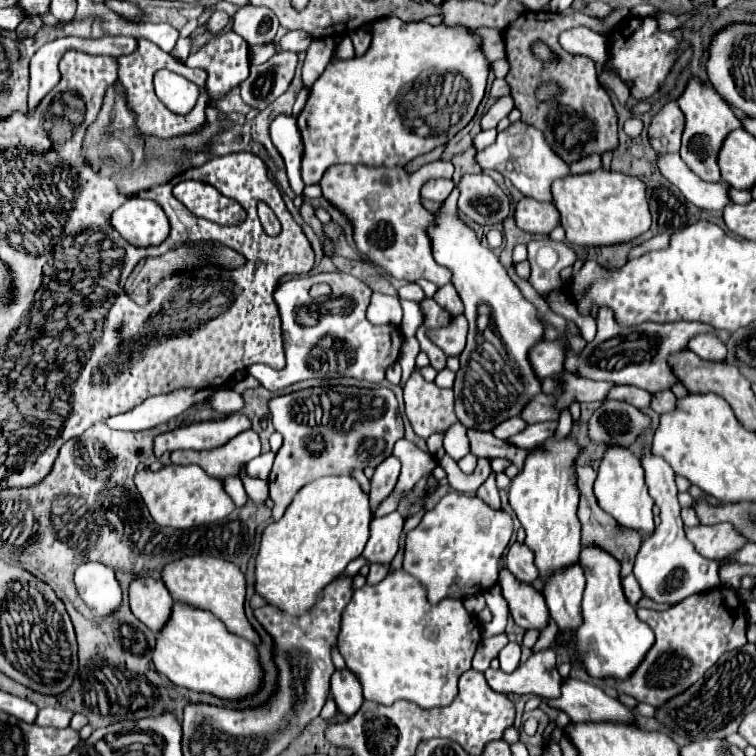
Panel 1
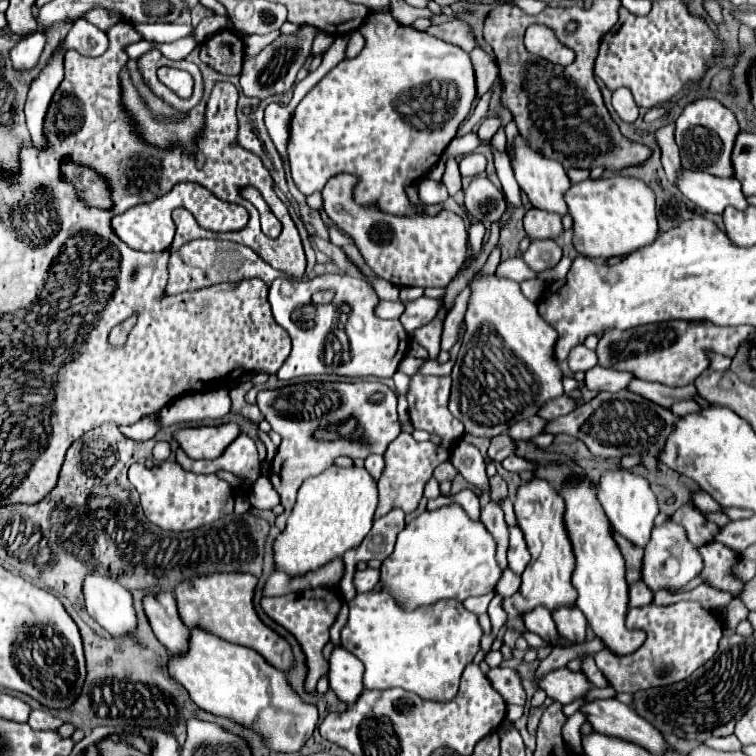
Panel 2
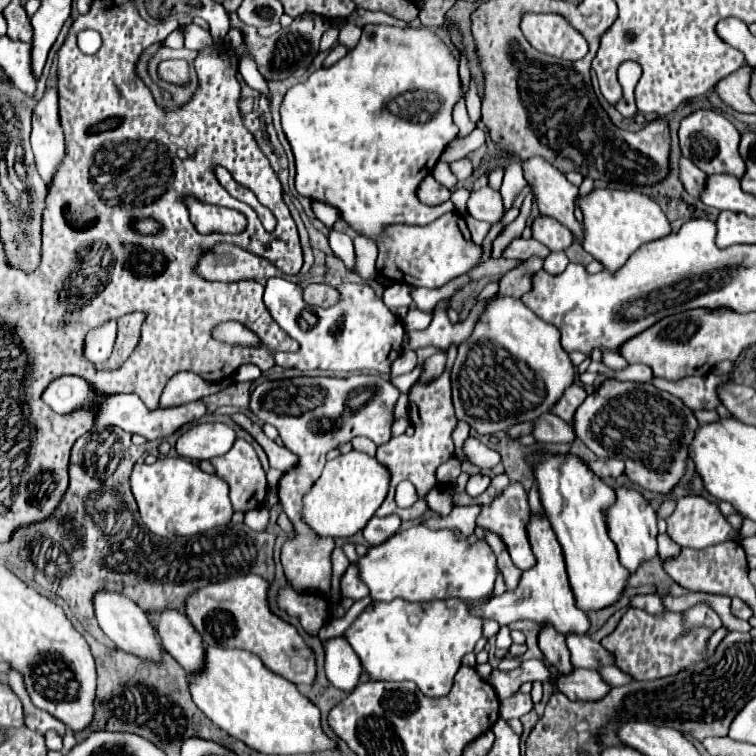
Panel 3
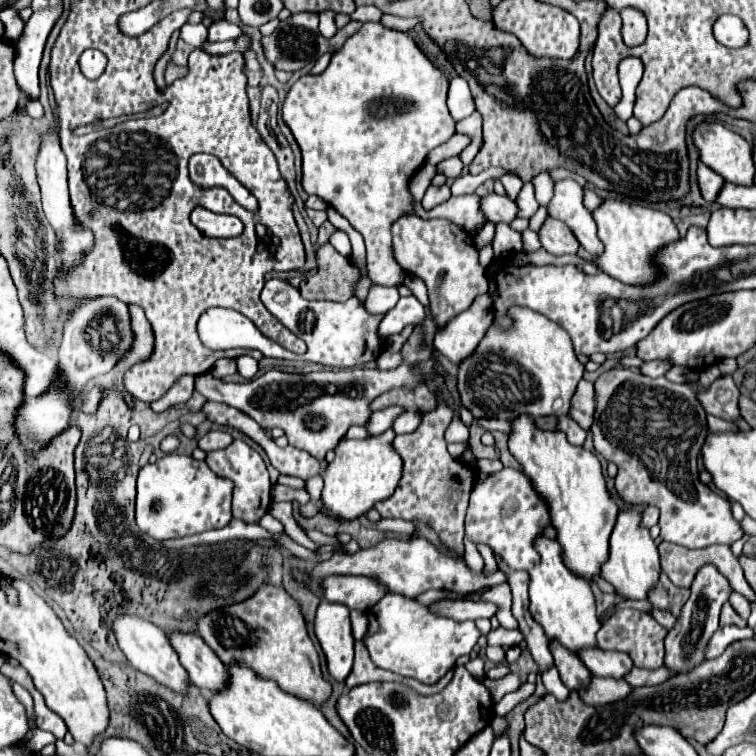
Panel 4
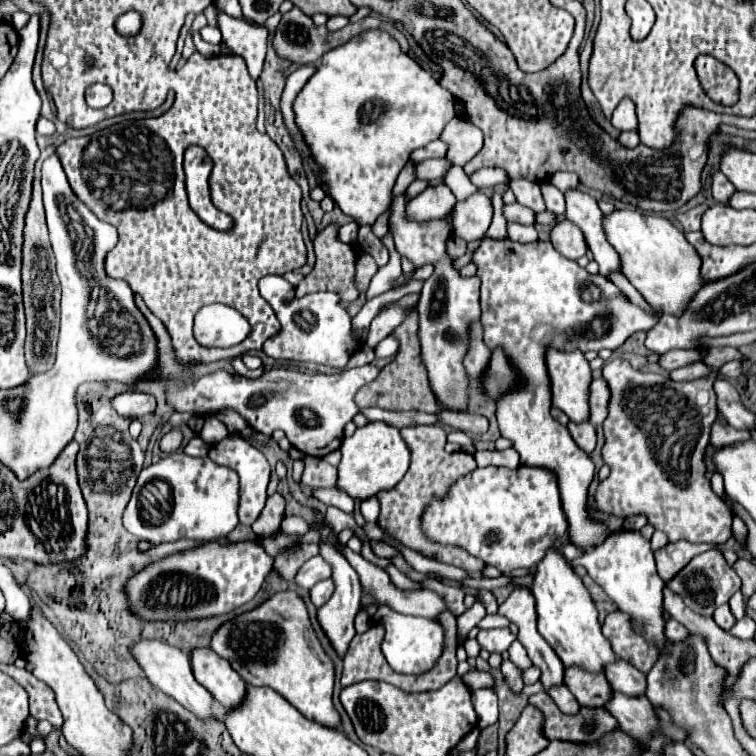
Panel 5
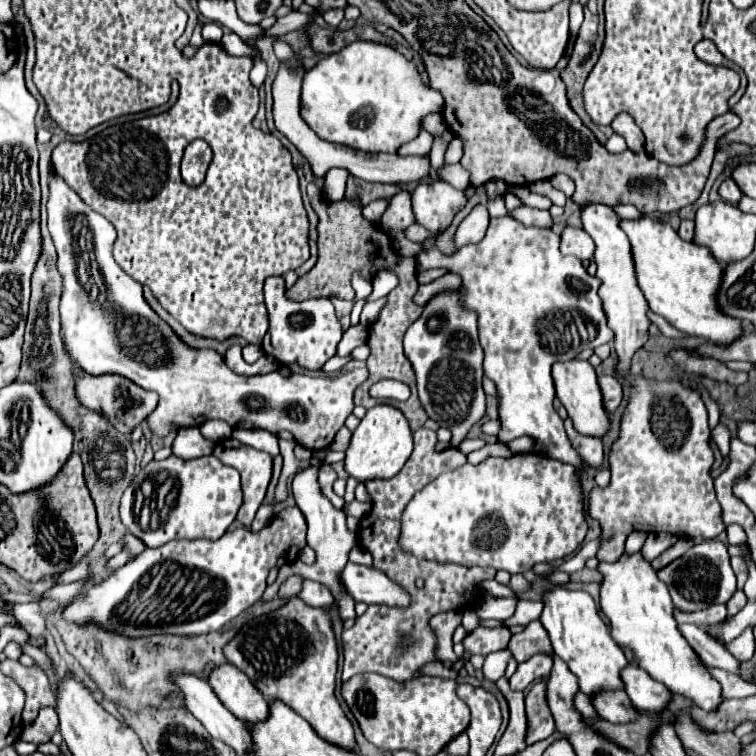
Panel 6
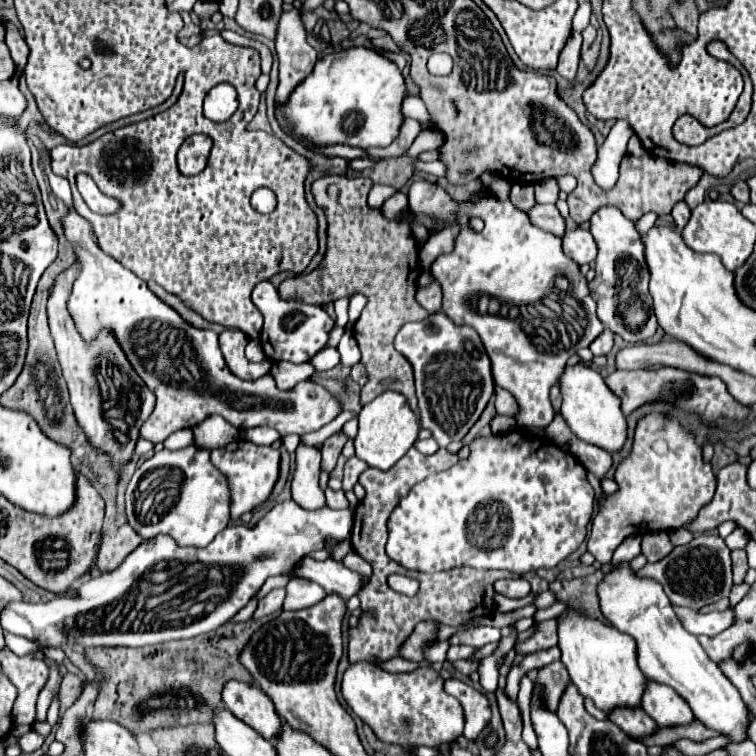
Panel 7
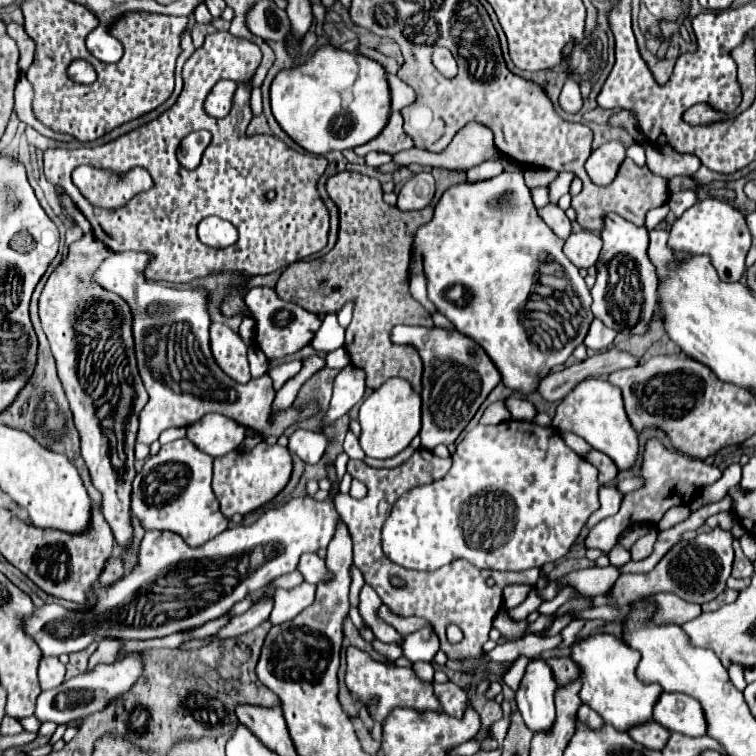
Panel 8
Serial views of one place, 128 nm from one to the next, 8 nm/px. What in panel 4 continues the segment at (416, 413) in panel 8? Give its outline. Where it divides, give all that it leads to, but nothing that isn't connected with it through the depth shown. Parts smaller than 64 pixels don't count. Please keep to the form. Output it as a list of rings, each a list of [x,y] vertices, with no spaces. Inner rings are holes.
[[[386,430],[380,436],[370,436],[366,440],[342,440],[336,446],[336,458],[328,464],[324,472],[322,488],[322,514],[332,520],[356,520],[374,508],[376,502],[392,496],[398,480],[402,476],[402,460],[392,448],[394,430]]]

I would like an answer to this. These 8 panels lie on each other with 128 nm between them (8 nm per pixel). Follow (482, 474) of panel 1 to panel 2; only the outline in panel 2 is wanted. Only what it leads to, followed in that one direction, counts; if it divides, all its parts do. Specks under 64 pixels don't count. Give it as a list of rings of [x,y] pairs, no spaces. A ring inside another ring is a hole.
[[[500,434],[488,448],[488,462],[502,462],[506,456],[510,456],[510,438]]]

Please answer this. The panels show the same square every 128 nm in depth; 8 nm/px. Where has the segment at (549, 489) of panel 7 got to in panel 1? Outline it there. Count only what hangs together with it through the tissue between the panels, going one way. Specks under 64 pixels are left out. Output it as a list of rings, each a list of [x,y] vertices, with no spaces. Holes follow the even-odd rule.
[[[518,542],[510,546],[510,552],[506,556],[506,566],[524,584],[532,584],[540,574],[534,564],[534,552],[530,552],[526,544],[518,544]]]

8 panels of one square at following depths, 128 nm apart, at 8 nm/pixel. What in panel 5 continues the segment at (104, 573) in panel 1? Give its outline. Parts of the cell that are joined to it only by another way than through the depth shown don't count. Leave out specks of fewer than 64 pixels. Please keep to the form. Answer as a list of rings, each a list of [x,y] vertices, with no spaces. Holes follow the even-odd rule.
[[[146,638],[146,640],[138,640],[136,644],[130,646],[130,654],[132,658],[138,662],[138,666],[142,668],[144,676],[158,686],[164,694],[172,696],[176,702],[180,702],[184,708],[188,708],[190,712],[196,712],[198,716],[212,716],[212,696],[206,688],[202,688],[192,674],[190,668],[190,658],[176,646],[156,640],[156,638]]]

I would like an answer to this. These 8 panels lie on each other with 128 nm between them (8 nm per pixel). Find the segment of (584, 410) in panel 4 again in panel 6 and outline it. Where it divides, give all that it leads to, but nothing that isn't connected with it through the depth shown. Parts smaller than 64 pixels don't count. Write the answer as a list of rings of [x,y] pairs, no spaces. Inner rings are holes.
[[[598,376],[600,392],[602,392],[602,402],[606,412],[614,412],[620,402],[622,402],[622,386],[614,376]]]

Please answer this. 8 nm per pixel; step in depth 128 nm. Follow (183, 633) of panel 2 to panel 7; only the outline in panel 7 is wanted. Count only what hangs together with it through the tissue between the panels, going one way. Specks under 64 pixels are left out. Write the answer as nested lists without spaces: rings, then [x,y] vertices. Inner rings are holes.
[[[228,680],[222,688],[224,706],[250,728],[254,728],[262,738],[274,742],[282,720],[278,718],[272,700],[256,686],[240,680]]]

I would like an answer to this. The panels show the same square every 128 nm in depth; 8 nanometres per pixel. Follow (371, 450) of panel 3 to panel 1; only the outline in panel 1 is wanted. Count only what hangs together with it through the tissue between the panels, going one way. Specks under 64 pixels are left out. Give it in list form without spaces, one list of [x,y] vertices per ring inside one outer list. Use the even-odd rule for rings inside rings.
[[[396,456],[386,458],[374,472],[372,478],[372,494],[370,494],[370,506],[372,506],[372,516],[376,512],[376,508],[390,496],[390,492],[396,486],[400,474],[400,460]]]

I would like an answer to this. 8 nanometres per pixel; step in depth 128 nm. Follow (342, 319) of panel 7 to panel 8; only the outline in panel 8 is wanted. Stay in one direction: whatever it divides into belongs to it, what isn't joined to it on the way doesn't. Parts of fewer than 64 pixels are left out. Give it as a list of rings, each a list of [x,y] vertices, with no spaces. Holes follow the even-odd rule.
[[[328,314],[322,322],[322,330],[318,330],[318,336],[314,336],[312,346],[318,352],[332,352],[336,348],[340,348],[344,344],[344,328],[338,324],[338,316],[336,314]]]

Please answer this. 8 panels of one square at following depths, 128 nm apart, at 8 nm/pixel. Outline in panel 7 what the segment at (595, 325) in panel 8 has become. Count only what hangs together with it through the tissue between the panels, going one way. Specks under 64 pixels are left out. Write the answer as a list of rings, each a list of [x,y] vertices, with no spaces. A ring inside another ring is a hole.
[[[606,328],[606,330],[590,344],[590,350],[594,352],[594,356],[606,356],[606,354],[612,350],[612,344],[614,344],[614,334]]]

